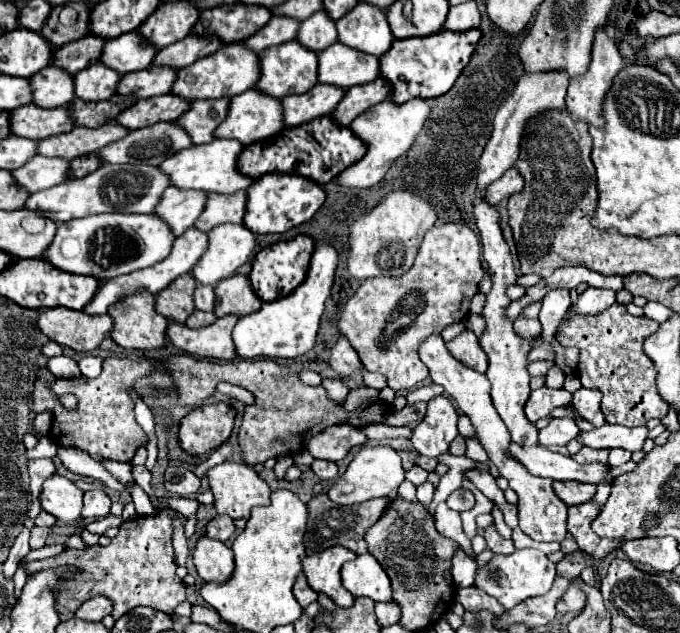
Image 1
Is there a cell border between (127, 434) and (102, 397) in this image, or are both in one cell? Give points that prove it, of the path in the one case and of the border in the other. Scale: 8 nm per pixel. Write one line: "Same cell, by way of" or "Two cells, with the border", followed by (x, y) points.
Same cell, by way of (107, 410)

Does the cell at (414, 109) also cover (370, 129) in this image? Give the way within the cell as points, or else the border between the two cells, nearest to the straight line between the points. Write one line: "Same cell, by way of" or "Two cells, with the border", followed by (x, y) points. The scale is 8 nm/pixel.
Same cell, by way of (392, 124)

